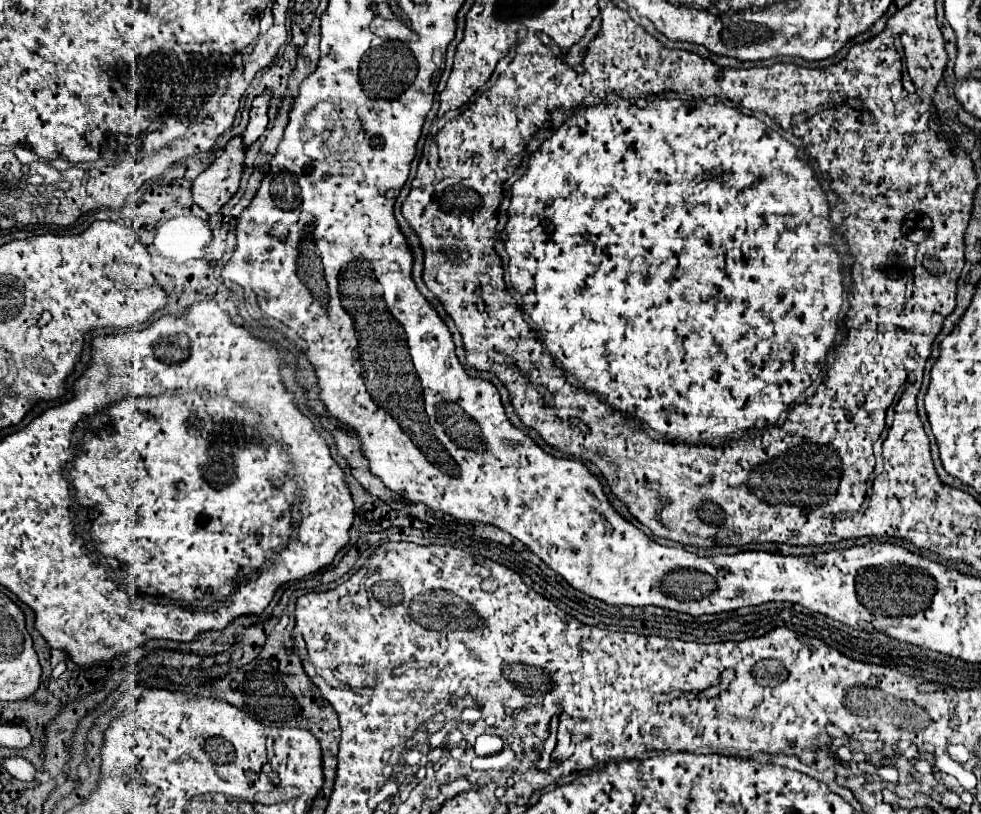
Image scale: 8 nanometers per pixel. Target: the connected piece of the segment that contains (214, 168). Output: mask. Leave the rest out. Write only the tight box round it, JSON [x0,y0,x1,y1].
[193,136,245,214]

